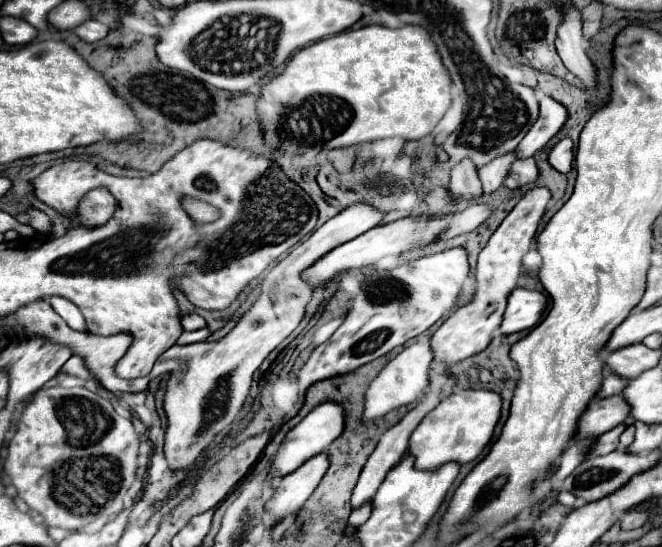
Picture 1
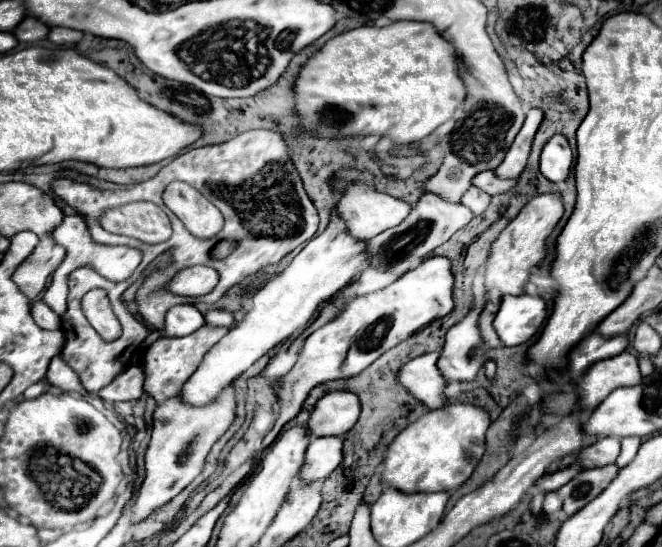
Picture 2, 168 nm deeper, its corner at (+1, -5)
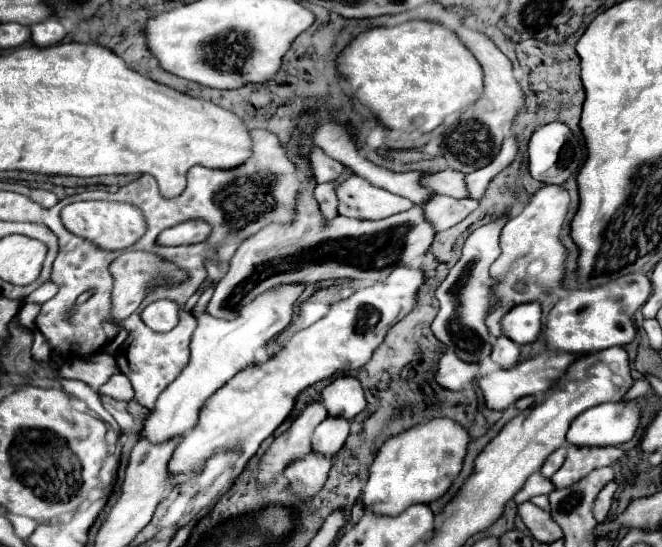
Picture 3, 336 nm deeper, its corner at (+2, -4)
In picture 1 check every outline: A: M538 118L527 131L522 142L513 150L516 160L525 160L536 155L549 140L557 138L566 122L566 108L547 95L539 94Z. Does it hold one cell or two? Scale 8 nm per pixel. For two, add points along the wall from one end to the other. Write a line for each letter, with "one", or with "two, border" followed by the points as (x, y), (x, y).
A: one

